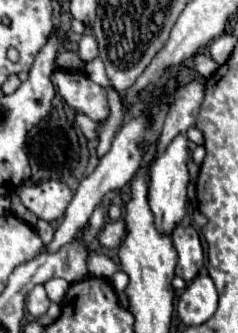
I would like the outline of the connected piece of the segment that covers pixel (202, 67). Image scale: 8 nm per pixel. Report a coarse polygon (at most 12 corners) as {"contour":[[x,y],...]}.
{"contour":[[198,53],[192,61],[192,67],[210,77],[220,65]]}

